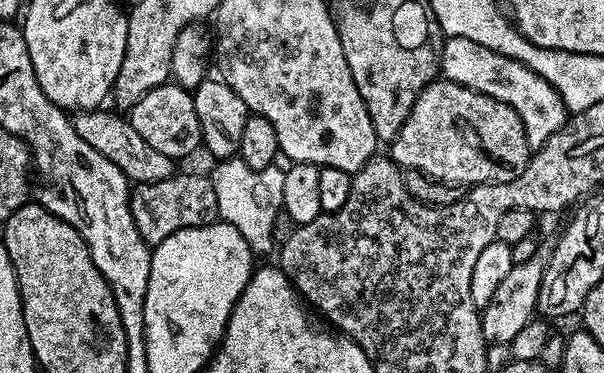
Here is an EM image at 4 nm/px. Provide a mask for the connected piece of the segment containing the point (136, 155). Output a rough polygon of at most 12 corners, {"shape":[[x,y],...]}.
{"shape":[[101,107],[77,112],[78,135],[129,182],[172,176],[173,158],[131,120]]}

